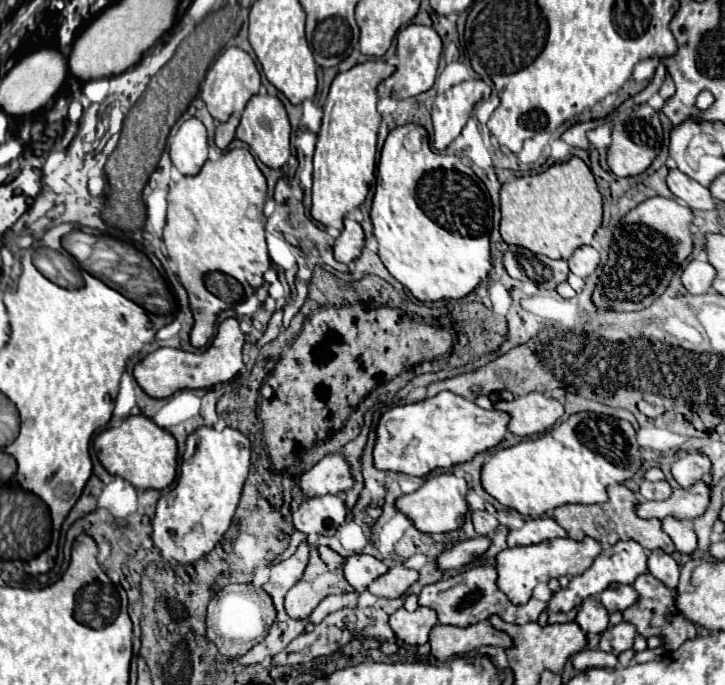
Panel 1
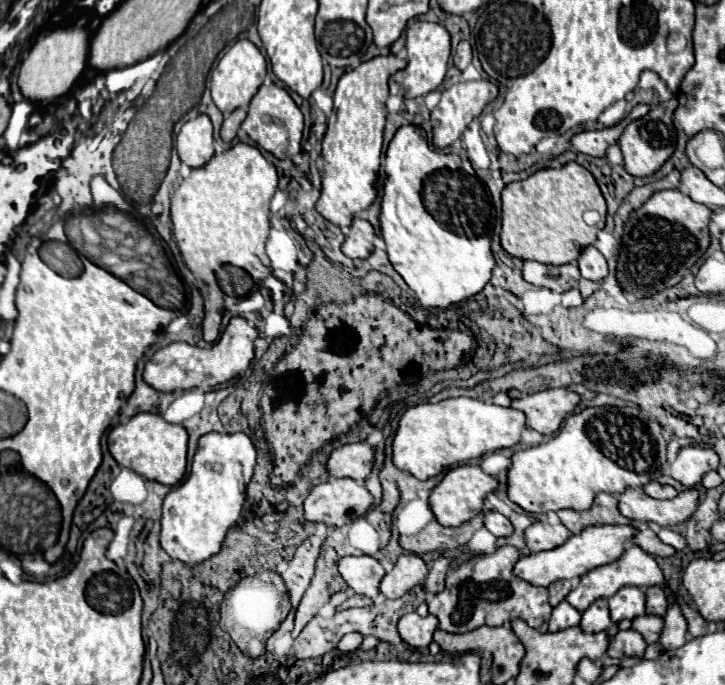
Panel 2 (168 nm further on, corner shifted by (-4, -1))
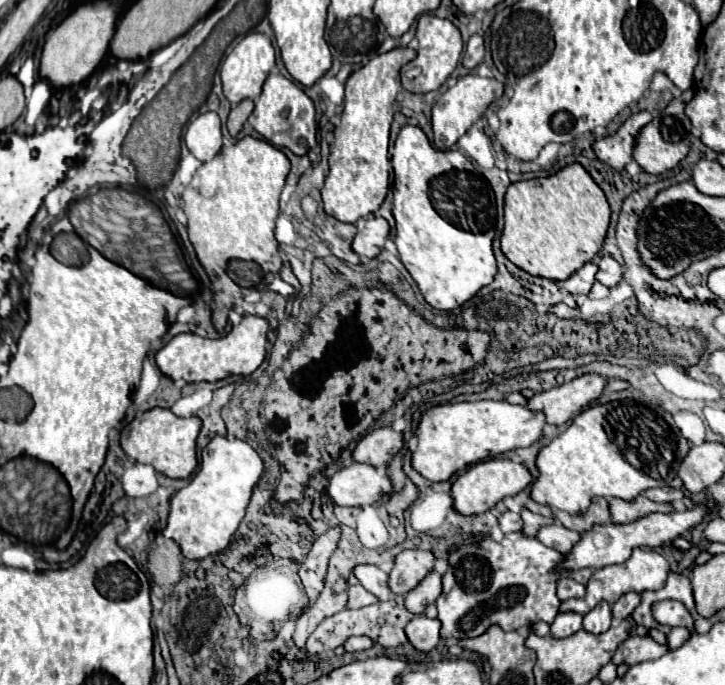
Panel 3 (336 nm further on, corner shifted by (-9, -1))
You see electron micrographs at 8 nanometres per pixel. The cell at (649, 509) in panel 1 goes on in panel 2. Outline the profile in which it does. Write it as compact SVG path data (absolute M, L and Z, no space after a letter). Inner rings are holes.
M626 489L624 493L620 493L620 497L616 495L616 501L620 501L618 511L626 519L644 521L644 523L652 521L662 527L672 527L672 525L678 525L678 523L690 519L690 515L696 511L698 491L684 489L674 499L658 501L658 499L648 497L644 491Z

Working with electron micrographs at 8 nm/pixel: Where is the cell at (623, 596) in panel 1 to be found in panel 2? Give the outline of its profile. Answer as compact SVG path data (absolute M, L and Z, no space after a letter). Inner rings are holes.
M624 587L608 599L610 617L614 623L622 619L634 619L644 613L644 591L638 587Z

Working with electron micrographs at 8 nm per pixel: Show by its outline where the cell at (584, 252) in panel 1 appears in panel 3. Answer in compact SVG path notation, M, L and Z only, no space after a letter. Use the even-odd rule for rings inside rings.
M599 257L599 263L597 263L599 271L595 275L597 281L601 281L605 287L613 287L621 281L621 275L623 275L623 267L613 259L613 257Z

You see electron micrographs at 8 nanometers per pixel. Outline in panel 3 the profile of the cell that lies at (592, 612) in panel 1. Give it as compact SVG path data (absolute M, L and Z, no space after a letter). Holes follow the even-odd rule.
M601 601L595 609L583 615L583 629L589 633L605 633L611 627L611 605Z

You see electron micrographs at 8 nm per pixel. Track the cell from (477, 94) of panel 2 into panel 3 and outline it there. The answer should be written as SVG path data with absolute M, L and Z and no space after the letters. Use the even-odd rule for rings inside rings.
M465 75L457 81L455 87L447 89L439 101L433 105L433 133L435 133L435 147L437 149L449 149L451 145L455 145L459 141L459 137L485 113L485 109L495 101L495 89L497 89L497 81L495 79L487 79L487 77L479 77L479 75Z

